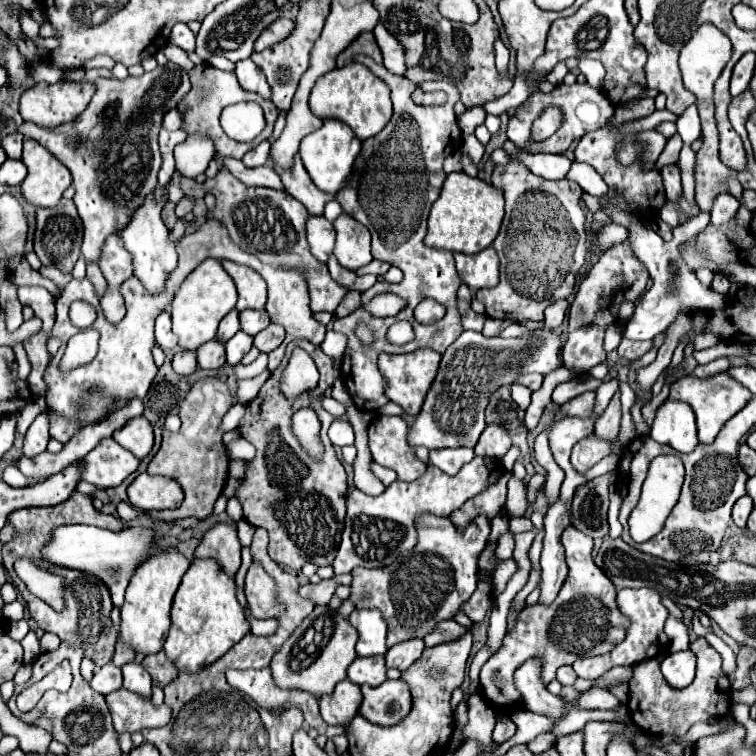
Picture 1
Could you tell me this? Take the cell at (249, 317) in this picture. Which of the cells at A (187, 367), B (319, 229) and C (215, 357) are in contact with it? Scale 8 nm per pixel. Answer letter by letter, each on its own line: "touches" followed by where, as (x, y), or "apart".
A: apart
B: apart
C: apart

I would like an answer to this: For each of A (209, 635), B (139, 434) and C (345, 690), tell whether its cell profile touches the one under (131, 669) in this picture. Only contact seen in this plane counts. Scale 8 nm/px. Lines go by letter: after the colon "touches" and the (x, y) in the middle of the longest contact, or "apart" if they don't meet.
A: apart
B: apart
C: apart

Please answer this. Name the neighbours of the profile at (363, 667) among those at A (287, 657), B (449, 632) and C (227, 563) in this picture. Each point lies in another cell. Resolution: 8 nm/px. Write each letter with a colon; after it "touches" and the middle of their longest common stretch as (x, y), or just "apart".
A: touches (349, 666)
B: apart
C: apart

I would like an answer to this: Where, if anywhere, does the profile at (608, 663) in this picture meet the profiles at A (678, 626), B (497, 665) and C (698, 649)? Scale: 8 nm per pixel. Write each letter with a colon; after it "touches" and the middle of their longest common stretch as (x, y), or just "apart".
A: touches (666, 633)
B: touches (619, 642)
C: touches (644, 659)

